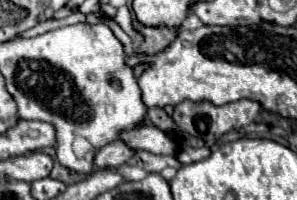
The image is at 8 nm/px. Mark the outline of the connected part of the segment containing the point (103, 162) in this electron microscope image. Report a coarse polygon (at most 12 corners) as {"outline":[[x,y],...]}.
{"outline":[[124,143],[104,145],[94,155],[94,169],[116,169],[132,159]]}

